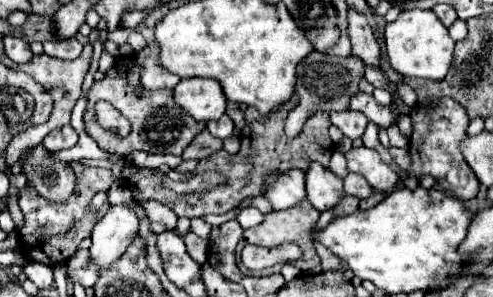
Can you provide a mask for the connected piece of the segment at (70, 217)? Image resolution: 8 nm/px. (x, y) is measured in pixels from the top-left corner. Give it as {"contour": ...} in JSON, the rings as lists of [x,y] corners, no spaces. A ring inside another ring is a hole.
{"contour":[[[68,162],[68,166],[76,174],[76,186],[74,186],[74,192],[68,198],[68,202],[52,204],[46,198],[42,198],[32,186],[24,186],[20,190],[20,210],[24,214],[24,224],[18,230],[20,248],[28,260],[40,262],[40,264],[46,264],[52,268],[66,264],[76,254],[80,242],[92,234],[92,228],[98,222],[98,210],[90,210],[90,202],[96,192],[110,190],[112,182],[116,180],[114,174],[104,168],[84,168],[80,162]],[[34,248],[42,250],[44,256],[30,254]]]}

